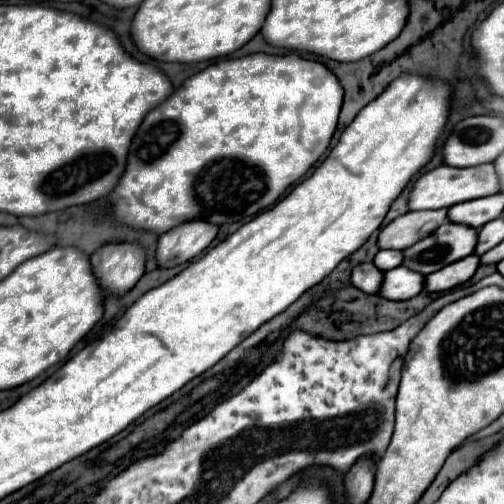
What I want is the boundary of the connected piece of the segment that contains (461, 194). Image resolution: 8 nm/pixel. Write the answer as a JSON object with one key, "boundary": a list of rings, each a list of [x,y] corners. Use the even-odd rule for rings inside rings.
{"boundary":[[[480,164],[474,168],[450,168],[450,166],[438,166],[430,172],[424,172],[414,182],[410,196],[408,196],[408,210],[438,210],[438,208],[450,208],[454,204],[476,200],[484,196],[492,196],[498,192],[498,178],[494,174],[492,164]]]}

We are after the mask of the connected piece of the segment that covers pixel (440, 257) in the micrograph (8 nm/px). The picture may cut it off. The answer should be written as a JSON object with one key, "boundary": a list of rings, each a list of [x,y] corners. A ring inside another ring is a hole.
{"boundary":[[[446,220],[438,230],[434,230],[434,234],[422,238],[402,252],[402,266],[428,276],[456,260],[470,256],[476,240],[478,234],[474,228]]]}

